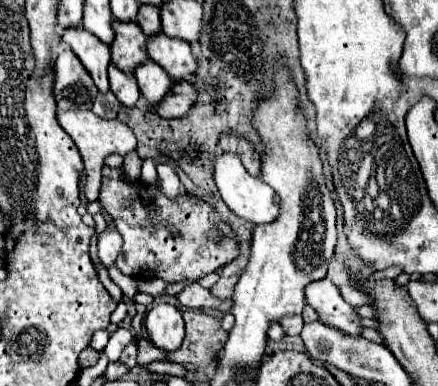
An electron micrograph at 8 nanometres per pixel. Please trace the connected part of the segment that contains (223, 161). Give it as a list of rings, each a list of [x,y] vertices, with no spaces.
[[[224,153],[220,157],[216,157],[216,165],[214,165],[214,181],[218,185],[220,197],[222,201],[242,219],[256,223],[256,225],[264,225],[264,223],[272,223],[274,219],[278,219],[280,215],[280,199],[278,195],[272,191],[270,185],[266,185],[260,177],[252,177],[238,155],[232,153]]]

